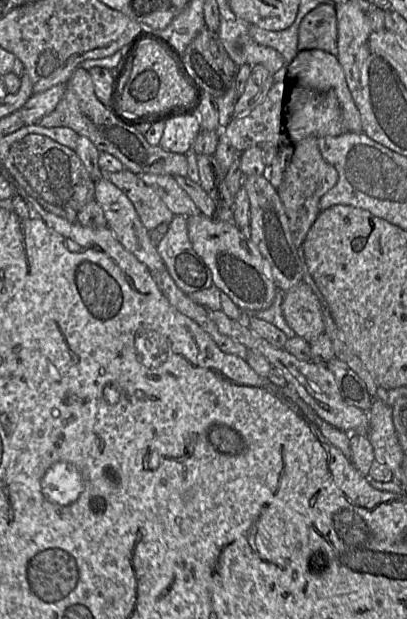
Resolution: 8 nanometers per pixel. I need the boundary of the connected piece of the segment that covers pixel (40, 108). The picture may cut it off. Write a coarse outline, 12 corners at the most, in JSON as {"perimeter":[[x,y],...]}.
{"perimeter":[[66,84],[34,93],[20,110],[25,125],[52,113]]}

